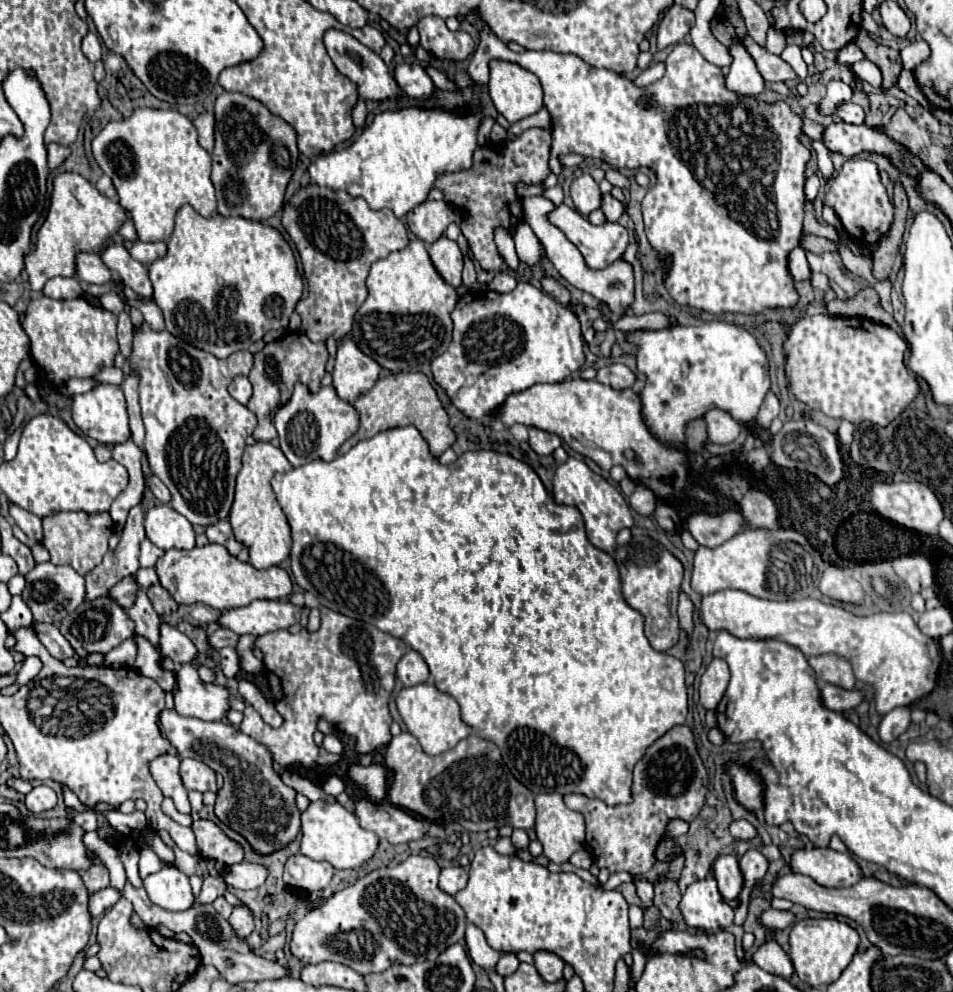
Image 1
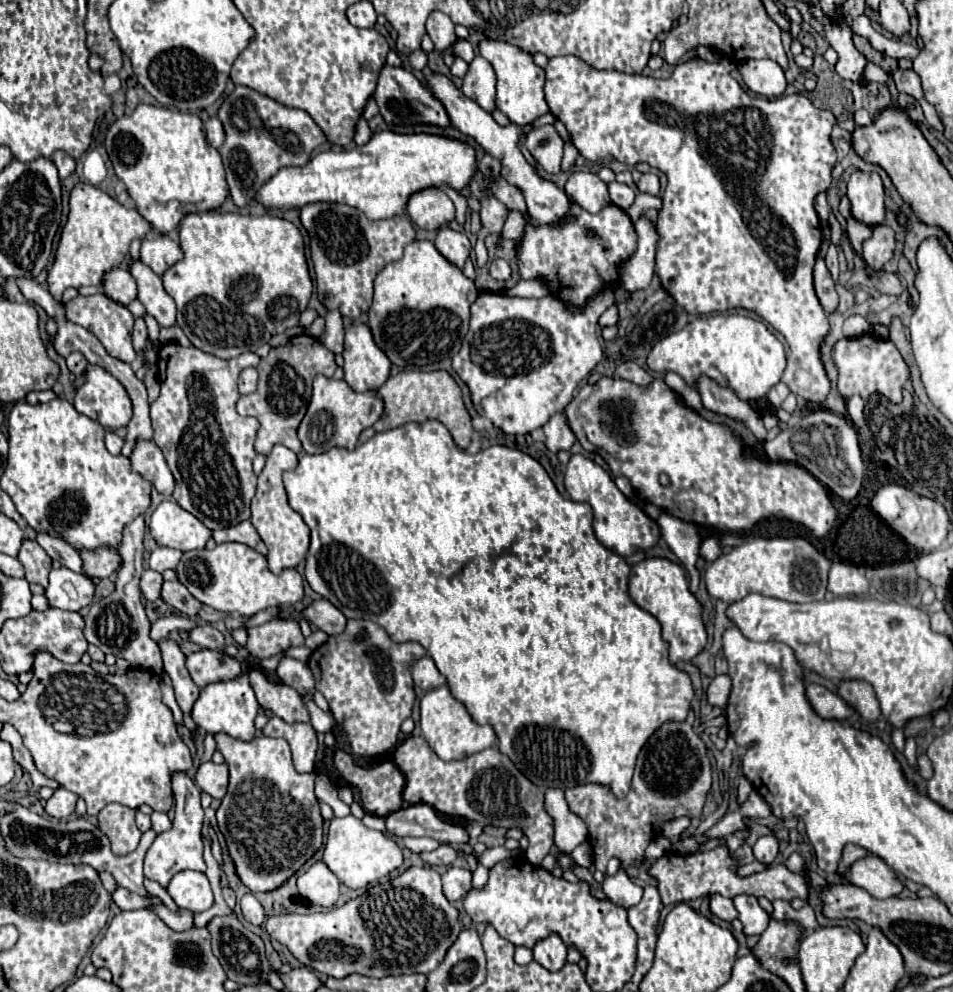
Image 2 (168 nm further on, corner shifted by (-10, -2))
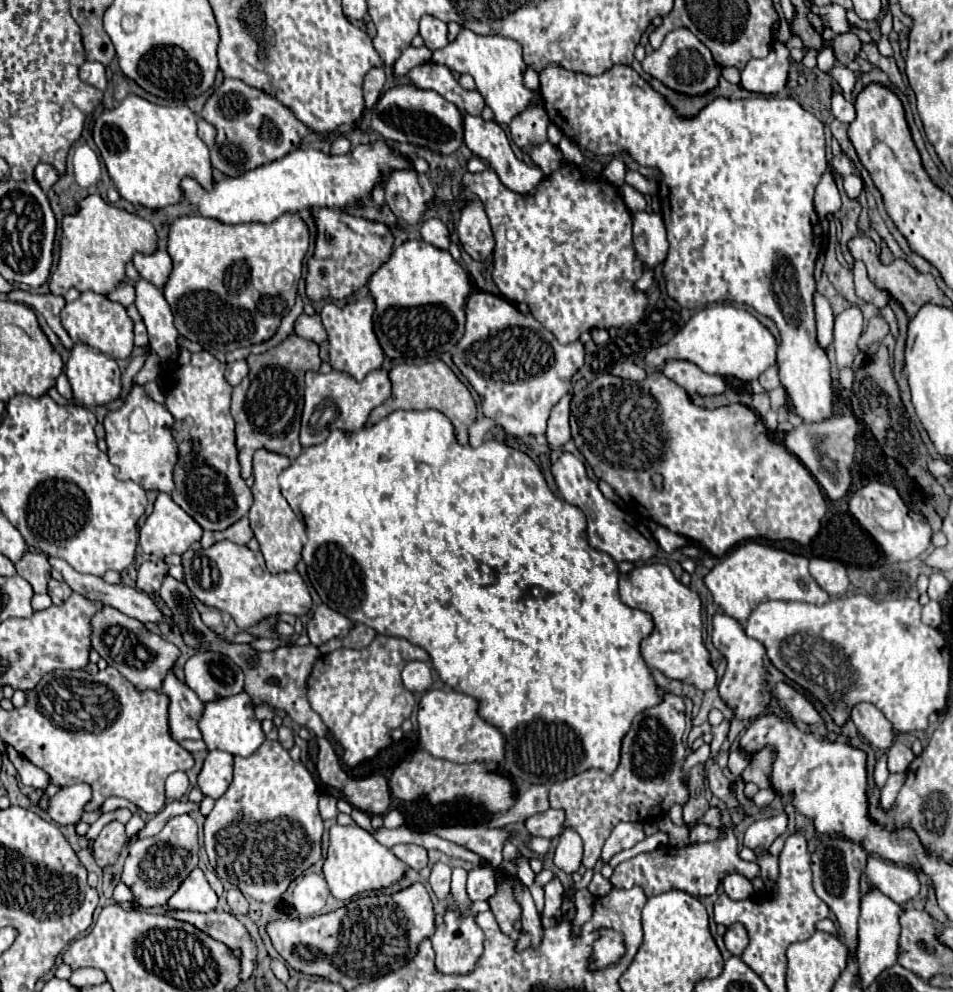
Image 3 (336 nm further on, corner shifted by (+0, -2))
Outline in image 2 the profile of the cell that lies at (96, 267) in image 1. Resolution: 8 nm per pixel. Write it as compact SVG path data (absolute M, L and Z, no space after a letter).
M113 267L103 277L103 293L121 305L129 305L137 297L135 279L127 269Z

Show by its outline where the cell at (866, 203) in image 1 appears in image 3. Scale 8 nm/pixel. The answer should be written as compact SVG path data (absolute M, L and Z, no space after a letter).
M847 175L847 177L845 177L845 191L847 191L849 197L855 197L855 199L857 199L857 195L863 191L863 181L861 181L861 177L857 177L857 175Z

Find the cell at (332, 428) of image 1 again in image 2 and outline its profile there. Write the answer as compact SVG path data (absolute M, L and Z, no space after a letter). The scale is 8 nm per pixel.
M317 375L313 381L311 403L297 429L299 441L303 445L303 453L317 455L333 447L353 451L361 431L371 427L381 417L381 413L383 413L383 401L375 397L375 391L355 393L345 381L335 381L335 379Z

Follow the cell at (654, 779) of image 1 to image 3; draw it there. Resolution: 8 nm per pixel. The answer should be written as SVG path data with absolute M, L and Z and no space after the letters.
M657 687L661 695L661 703L655 707L649 707L641 711L633 723L631 729L625 733L621 741L621 763L615 769L615 773L607 775L601 769L589 769L583 771L571 779L565 779L561 783L553 783L549 789L549 803L553 809L563 809L567 819L565 825L575 829L581 839L583 839L583 865L585 867L595 867L595 861L601 855L601 847L611 835L613 827L619 821L657 821L659 815L667 815L669 809L675 803L685 805L689 799L687 785L683 783L685 771L681 769L683 759L685 759L685 747L683 747L683 731L685 731L685 703L681 697L665 691L663 687Z

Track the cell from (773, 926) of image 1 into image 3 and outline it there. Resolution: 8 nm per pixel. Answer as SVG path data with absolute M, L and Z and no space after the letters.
M729 873L723 879L723 891L731 897L731 899L749 899L753 895L753 885L747 877L743 877L741 873Z

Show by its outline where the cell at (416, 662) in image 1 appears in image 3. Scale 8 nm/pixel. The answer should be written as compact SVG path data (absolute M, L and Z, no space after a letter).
M409 661L401 671L401 679L411 693L425 693L433 685L431 669L423 661Z

